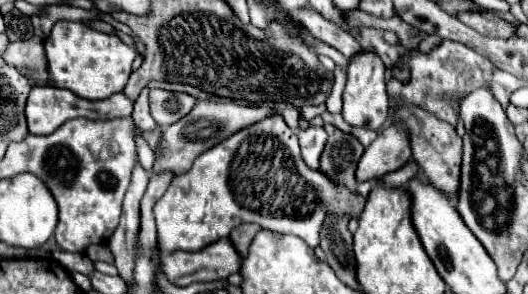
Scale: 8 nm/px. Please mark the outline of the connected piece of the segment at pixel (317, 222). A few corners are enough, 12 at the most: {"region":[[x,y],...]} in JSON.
{"region":[[281,115],[241,129],[155,203],[161,253],[241,223],[319,245],[365,197],[307,167]]}

